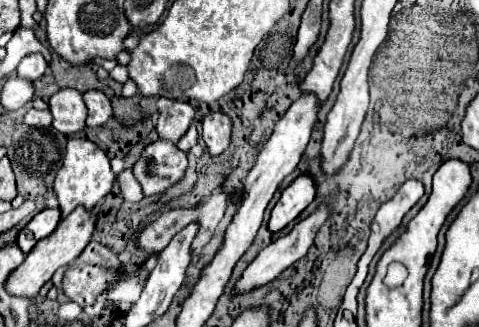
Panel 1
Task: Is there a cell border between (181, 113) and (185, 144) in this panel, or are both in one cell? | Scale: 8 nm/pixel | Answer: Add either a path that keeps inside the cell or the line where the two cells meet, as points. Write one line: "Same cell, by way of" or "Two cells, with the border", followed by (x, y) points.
Two cells, with the border (176, 144), (178, 143), (178, 140), (180, 140), (180, 138), (182, 138), (182, 136), (186, 134), (188, 128), (192, 125), (192, 122), (194, 121)

